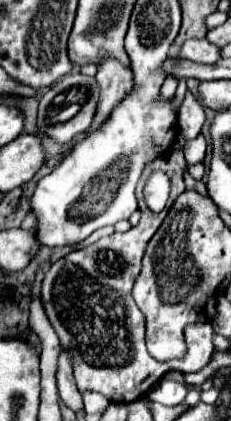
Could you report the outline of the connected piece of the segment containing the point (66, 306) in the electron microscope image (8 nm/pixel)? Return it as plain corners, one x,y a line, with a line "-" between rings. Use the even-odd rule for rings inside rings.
175,145
171,149
171,153
167,153
167,157
161,157
159,161
153,161
147,171
143,171
143,177
137,185
137,203
139,203
139,211
141,211
141,221
137,227
131,227
127,233
115,233
109,237
99,239
97,243
83,247
83,249
75,249
73,253
65,255
63,259
55,261
49,271
45,273
45,279
41,283
41,303
43,309
49,317
49,323
53,325
61,347
67,351
71,365
73,365
73,375
75,375
75,383
77,389
81,393
85,391
95,391
105,395
109,401
117,401
117,403
131,403
135,399
141,399
151,385
155,385
157,381
161,381
169,371
181,371
181,373
197,373
201,371
209,359
211,353
215,351
213,347
213,337
215,331
211,325
197,325
197,329
187,329
185,331
185,339
189,341
189,353
183,359
175,359
175,361
155,361
147,349
145,349
145,317
139,311
139,307
133,301
131,289
133,283
137,279
137,275
141,273
141,259
145,255
145,247
151,241
151,237
155,235
155,231
159,229
161,221
165,219
167,211
169,211
169,203
175,201
175,197
179,197
179,193
185,191
185,181
183,181
183,173
187,169
187,161
183,155
183,149
179,145
-
155,171
165,171
169,175
171,181
171,197
167,207
161,213
151,213
147,209
147,203
143,199
143,187
147,183
147,177
151,177

